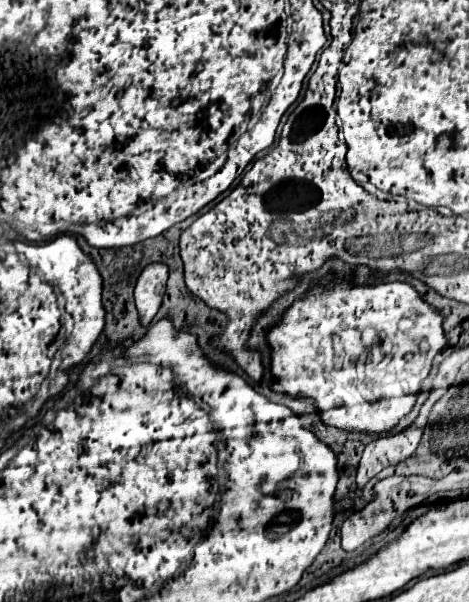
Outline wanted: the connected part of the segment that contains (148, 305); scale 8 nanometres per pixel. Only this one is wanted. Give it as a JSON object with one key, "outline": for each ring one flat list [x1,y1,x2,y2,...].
{"outline":[[150,263,142,269,134,289,134,299,142,325,148,325,156,315,156,311,160,309,162,295,166,291,166,279,168,279,166,263]]}

